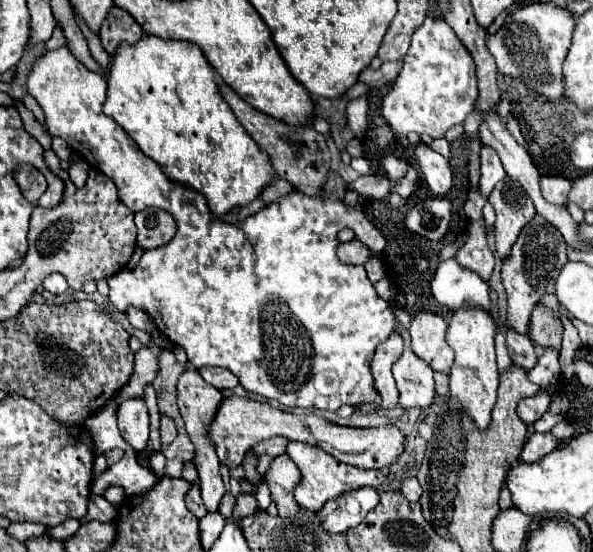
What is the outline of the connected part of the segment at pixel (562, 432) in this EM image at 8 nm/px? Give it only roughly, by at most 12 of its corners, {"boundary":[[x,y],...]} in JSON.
{"boundary":[[563,420],[551,428],[559,440],[573,438],[573,426]]}

